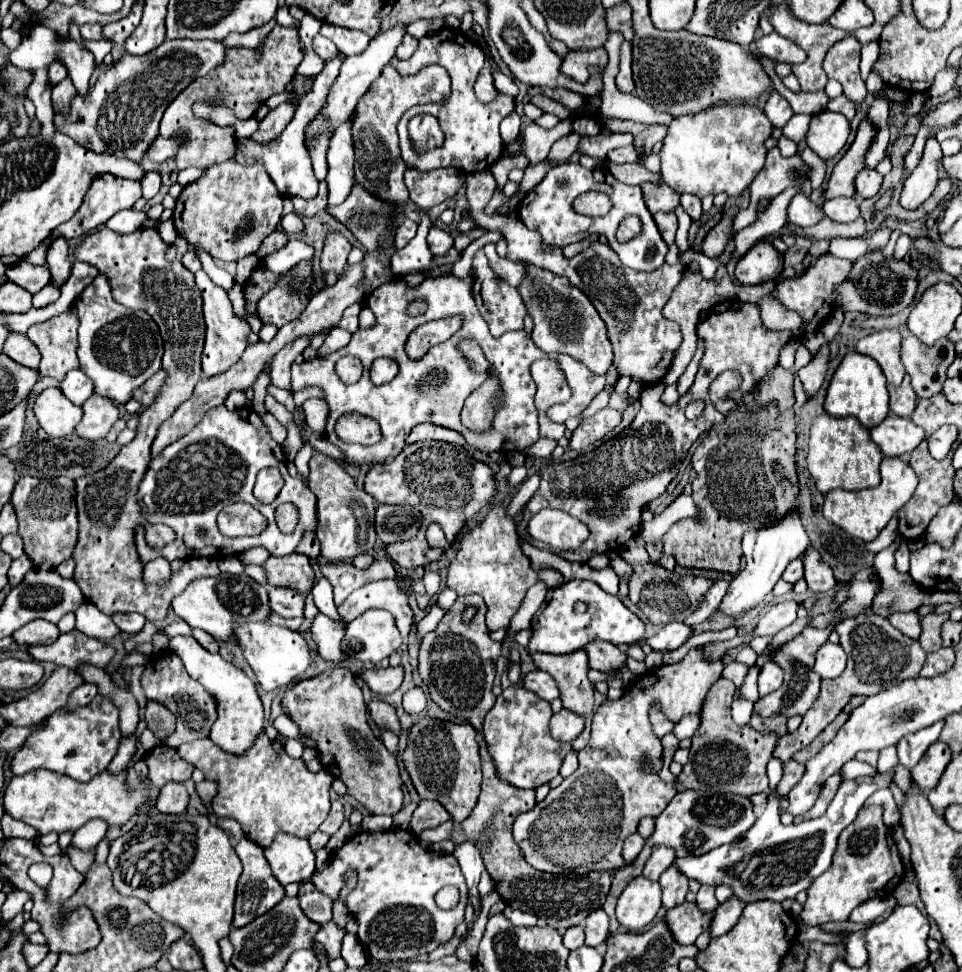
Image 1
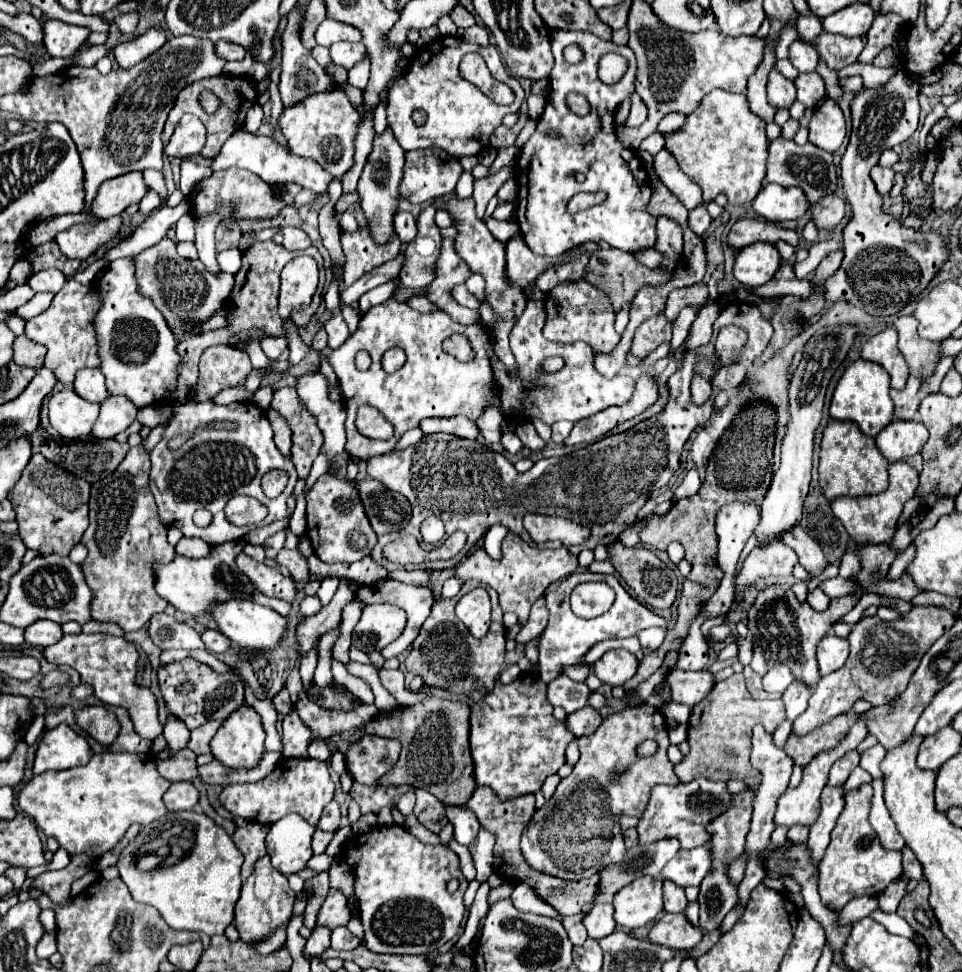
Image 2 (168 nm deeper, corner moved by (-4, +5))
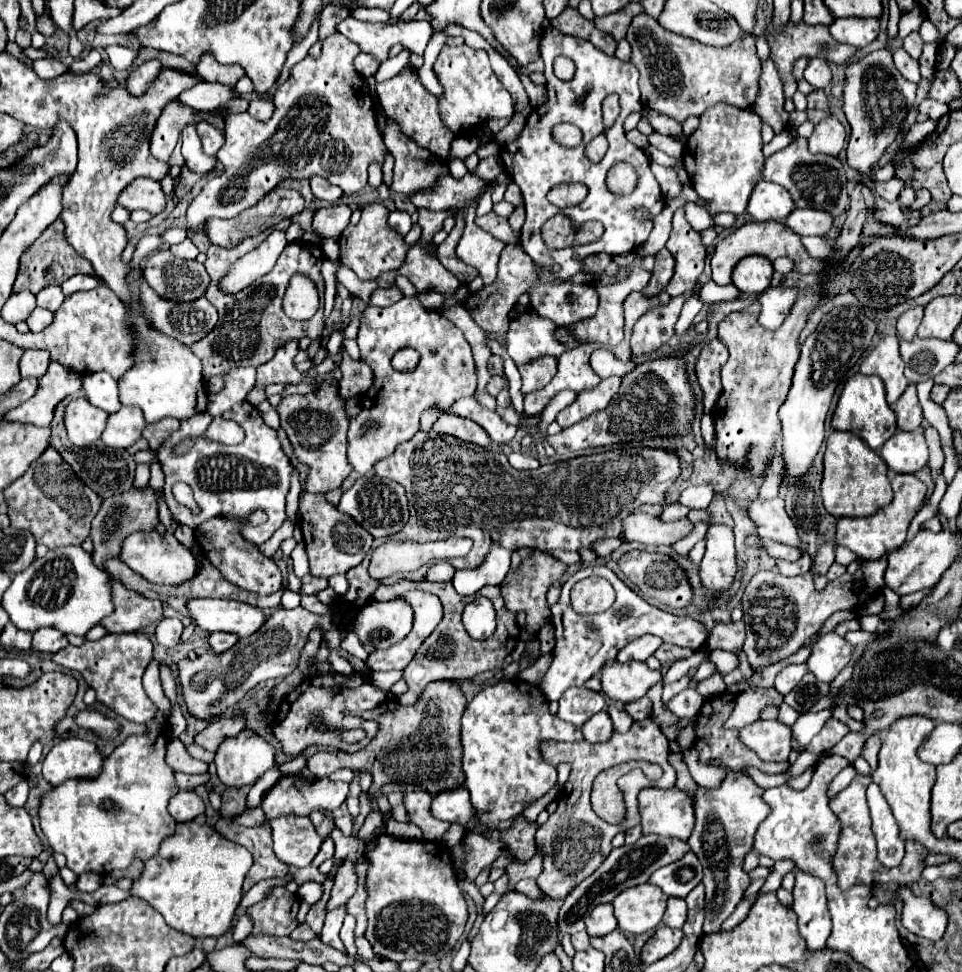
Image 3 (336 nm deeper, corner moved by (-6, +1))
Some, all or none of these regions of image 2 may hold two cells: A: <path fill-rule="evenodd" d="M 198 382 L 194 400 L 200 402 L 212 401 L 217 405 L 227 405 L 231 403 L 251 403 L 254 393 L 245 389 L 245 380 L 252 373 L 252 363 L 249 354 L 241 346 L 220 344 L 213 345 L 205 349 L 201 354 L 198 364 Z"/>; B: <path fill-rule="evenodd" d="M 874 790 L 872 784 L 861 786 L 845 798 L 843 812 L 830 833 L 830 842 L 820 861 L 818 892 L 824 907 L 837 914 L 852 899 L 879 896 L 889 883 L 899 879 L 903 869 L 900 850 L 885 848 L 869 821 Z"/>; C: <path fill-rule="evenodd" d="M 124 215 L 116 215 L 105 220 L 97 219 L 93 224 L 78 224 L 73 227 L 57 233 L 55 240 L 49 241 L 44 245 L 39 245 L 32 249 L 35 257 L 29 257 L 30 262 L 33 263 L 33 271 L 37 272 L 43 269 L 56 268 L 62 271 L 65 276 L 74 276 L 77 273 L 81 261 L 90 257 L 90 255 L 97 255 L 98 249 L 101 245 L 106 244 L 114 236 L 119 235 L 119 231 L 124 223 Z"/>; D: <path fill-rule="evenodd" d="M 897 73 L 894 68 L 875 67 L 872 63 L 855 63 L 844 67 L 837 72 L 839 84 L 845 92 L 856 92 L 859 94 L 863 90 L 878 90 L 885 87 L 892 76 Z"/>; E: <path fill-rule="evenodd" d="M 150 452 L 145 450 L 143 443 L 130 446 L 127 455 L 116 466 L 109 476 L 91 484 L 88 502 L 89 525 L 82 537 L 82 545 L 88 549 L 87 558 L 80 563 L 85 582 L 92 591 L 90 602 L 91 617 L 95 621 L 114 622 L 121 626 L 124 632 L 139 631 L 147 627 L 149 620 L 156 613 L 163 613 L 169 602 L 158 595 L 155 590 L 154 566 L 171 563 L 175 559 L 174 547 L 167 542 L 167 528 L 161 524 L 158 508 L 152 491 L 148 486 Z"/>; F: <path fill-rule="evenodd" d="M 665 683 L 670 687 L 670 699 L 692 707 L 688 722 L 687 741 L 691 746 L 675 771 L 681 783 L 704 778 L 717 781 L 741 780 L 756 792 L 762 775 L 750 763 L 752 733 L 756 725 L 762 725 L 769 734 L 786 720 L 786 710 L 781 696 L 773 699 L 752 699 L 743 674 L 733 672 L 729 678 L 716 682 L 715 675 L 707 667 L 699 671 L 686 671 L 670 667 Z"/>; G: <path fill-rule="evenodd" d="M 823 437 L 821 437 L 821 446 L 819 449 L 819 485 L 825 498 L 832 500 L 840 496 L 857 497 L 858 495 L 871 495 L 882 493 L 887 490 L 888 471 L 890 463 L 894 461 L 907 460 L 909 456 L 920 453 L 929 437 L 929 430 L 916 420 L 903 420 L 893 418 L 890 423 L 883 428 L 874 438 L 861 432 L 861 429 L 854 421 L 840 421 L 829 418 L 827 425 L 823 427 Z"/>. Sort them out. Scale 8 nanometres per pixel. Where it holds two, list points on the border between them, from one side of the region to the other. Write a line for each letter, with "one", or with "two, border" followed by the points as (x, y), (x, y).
A: two, border (243, 385), (237, 384), (223, 388), (210, 399)
B: one
C: two, border (55, 240), (54, 242), (62, 254), (71, 259), (81, 260)
D: two, border (840, 79), (857, 74), (865, 87)
E: one
F: two, border (716, 682), (710, 693), (692, 708)
G: two, border (874, 438), (876, 447), (890, 462)

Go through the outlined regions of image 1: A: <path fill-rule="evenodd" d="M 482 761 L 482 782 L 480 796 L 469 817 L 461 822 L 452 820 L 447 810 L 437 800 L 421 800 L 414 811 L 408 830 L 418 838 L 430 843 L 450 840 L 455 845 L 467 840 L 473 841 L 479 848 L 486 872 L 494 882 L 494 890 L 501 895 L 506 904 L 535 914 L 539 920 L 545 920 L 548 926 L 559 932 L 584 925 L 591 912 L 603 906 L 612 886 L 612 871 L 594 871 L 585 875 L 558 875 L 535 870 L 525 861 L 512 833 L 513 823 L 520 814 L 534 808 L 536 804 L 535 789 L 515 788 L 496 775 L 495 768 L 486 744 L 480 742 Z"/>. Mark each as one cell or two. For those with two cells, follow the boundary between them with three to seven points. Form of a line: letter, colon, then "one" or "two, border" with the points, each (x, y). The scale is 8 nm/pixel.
A: two, border (451, 819), (447, 819), (434, 828), (425, 829), (418, 835)

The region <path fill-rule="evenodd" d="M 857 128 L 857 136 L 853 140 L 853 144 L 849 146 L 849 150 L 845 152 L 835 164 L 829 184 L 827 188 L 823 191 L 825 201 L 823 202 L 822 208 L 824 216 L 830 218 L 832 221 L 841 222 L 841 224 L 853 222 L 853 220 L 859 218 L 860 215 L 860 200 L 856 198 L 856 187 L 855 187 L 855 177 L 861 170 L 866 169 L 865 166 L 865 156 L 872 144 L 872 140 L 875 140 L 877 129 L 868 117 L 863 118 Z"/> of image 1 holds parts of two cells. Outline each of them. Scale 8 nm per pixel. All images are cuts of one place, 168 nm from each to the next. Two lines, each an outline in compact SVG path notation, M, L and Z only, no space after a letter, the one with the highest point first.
M868 117L863 118L858 127L853 144L833 168L829 184L822 193L825 199L856 197L855 177L866 169L865 156L877 133L876 126Z
M837 197L825 199L822 208L824 216L841 224L853 222L860 215L860 200L856 197Z

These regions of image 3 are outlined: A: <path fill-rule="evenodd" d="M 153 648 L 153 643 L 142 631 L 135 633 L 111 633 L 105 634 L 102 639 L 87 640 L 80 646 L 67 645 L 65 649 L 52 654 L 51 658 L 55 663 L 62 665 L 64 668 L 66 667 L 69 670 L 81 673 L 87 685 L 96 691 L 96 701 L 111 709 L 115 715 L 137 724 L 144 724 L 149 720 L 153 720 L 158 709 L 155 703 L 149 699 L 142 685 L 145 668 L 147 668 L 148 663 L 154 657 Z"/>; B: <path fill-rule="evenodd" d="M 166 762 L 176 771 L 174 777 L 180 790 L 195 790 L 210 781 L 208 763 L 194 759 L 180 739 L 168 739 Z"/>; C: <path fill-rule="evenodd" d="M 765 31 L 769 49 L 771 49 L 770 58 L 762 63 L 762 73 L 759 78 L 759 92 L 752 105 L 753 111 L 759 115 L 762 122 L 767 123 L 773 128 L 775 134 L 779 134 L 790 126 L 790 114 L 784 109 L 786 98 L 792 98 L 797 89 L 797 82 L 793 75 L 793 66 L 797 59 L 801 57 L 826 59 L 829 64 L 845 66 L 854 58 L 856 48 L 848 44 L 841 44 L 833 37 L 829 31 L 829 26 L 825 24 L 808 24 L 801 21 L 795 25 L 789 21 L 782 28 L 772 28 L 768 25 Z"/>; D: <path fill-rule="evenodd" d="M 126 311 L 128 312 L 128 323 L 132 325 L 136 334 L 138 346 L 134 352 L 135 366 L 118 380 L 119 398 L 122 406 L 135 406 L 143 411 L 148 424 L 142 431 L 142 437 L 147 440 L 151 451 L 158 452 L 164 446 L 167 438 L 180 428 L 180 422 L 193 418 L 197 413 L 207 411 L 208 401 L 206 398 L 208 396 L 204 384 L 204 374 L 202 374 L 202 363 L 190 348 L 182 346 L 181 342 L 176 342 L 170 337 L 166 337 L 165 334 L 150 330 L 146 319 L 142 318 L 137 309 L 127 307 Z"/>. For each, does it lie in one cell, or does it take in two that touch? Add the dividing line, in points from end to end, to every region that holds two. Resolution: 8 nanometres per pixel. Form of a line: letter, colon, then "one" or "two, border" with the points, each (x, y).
A: one
B: two, border (176, 772), (191, 773), (206, 772)
C: two, border (769, 58), (774, 64), (782, 83), (783, 94), (786, 97)
D: two, border (180, 421), (172, 416), (165, 416), (148, 424)

